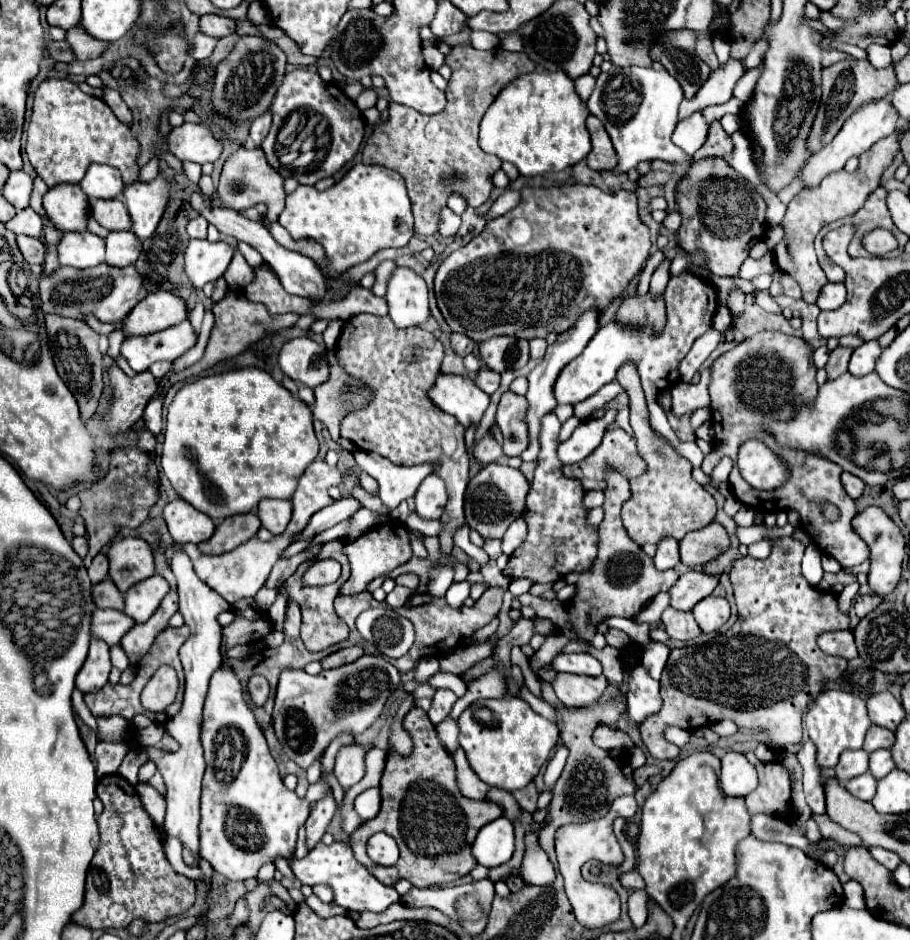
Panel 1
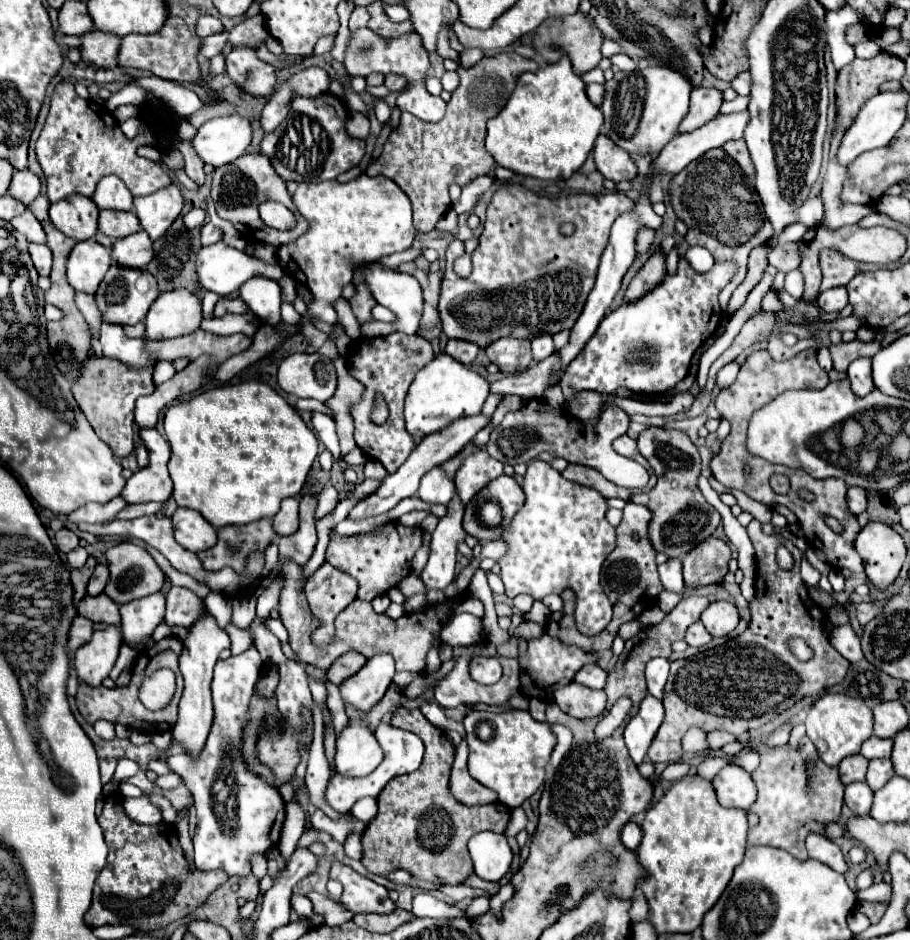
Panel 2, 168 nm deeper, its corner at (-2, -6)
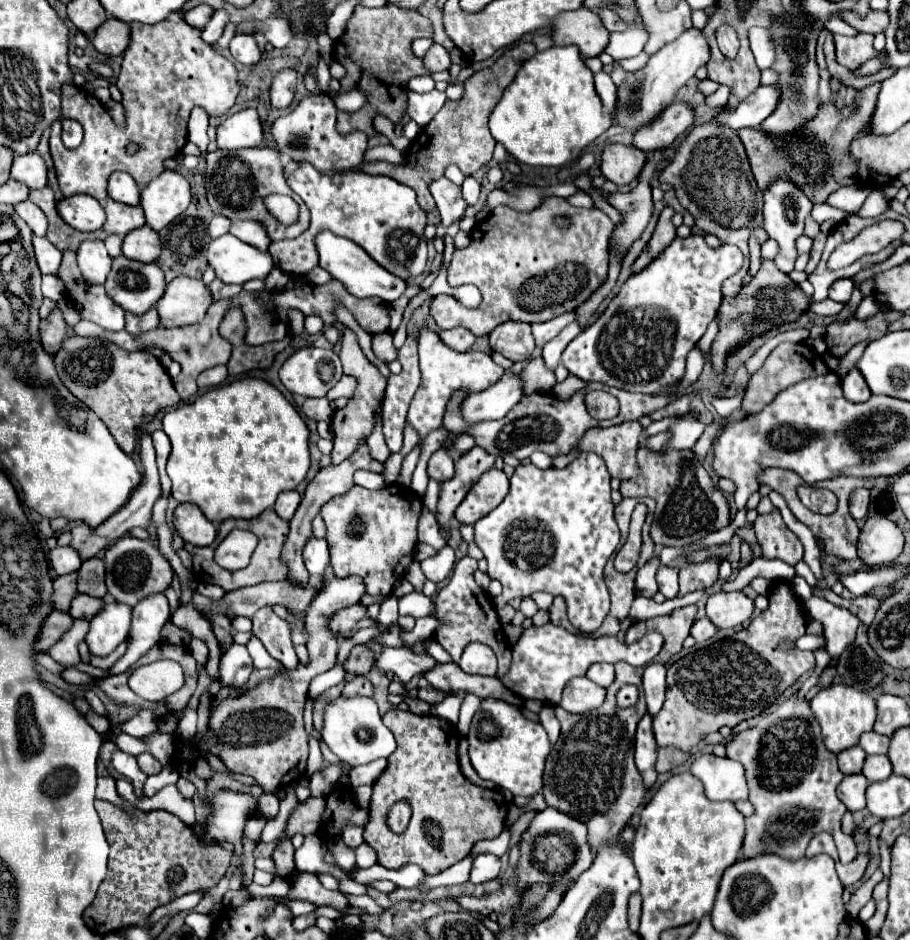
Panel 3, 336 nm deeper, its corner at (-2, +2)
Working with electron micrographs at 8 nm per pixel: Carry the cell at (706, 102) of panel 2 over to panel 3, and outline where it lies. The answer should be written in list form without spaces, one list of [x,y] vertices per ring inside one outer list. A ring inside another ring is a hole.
[[[675,103],[667,107],[653,123],[637,129],[631,139],[631,145],[645,153],[655,153],[657,149],[673,145],[681,135],[687,133],[691,125],[693,111],[685,103]]]

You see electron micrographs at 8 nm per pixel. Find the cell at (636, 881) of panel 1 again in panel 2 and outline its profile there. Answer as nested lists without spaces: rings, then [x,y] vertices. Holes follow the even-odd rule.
[[[641,891],[633,897],[629,915],[631,915],[631,921],[633,921],[633,923],[635,923],[635,921],[643,921],[643,919],[647,919],[647,915],[649,915],[649,905],[647,905],[645,895],[643,895]]]

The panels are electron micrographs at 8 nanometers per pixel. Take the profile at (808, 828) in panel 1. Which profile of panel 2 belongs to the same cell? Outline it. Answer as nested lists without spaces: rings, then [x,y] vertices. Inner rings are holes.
[[[809,833],[807,835],[807,851],[809,851],[811,859],[825,863],[839,873],[845,873],[849,869],[841,849],[821,833]]]

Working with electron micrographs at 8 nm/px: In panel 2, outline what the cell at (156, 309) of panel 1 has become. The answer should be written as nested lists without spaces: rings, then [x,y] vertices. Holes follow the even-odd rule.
[[[185,289],[167,291],[153,301],[145,317],[145,337],[157,341],[189,335],[199,329],[201,319],[201,303],[193,293]]]

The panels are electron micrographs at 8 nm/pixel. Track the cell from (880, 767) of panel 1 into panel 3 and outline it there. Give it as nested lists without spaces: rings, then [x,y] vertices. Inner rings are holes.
[[[869,755],[869,757],[865,759],[863,775],[867,777],[869,783],[883,781],[883,779],[887,779],[891,773],[893,773],[893,767],[891,767],[891,761],[889,761],[887,755]]]

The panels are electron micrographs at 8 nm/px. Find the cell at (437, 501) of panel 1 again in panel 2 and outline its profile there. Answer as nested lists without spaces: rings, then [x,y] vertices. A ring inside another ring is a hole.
[[[433,467],[429,473],[425,473],[425,477],[421,479],[421,487],[419,487],[419,497],[425,503],[439,503],[439,505],[447,505],[453,499],[453,479],[447,477],[439,467]]]

